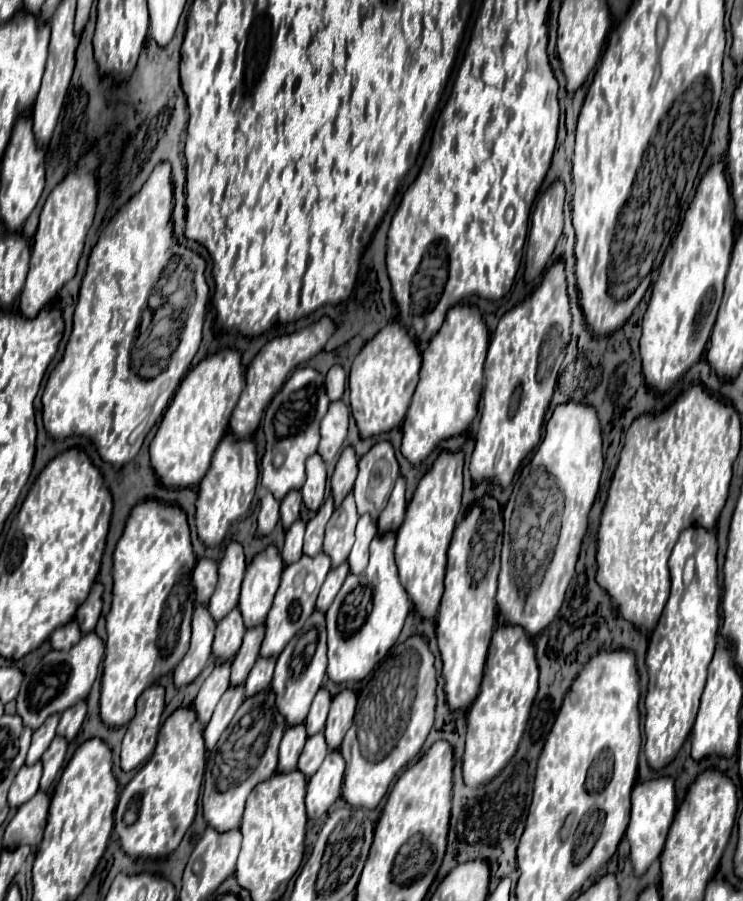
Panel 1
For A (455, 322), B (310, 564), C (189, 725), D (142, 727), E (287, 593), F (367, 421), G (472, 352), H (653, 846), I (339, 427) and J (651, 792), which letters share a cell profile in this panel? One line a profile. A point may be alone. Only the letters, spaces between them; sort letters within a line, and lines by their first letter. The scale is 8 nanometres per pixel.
A G
B E
C
D
F
H J
I

